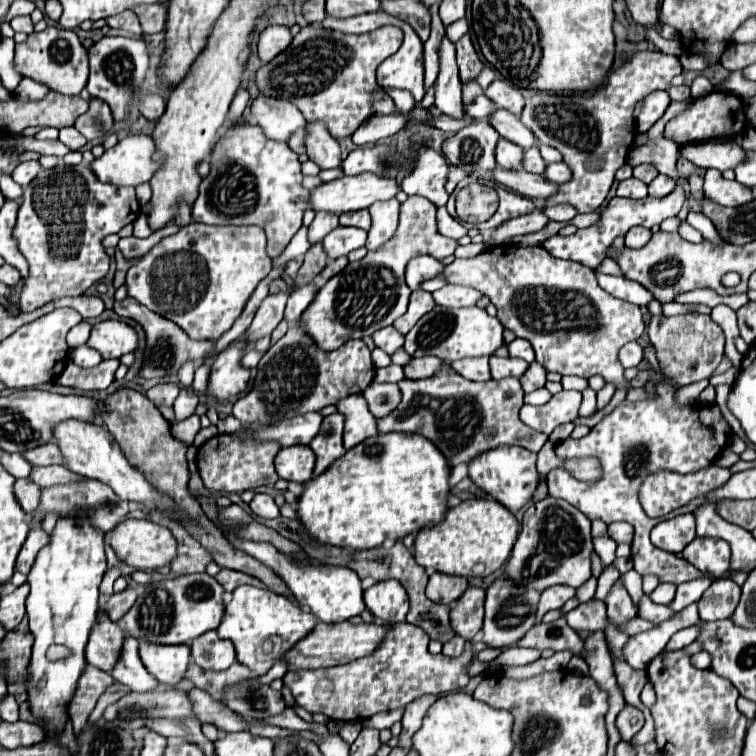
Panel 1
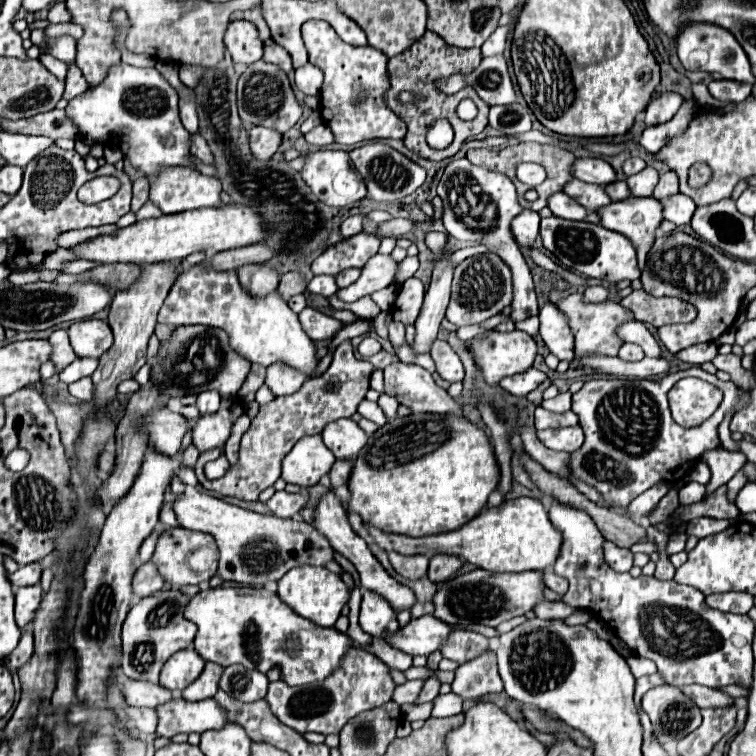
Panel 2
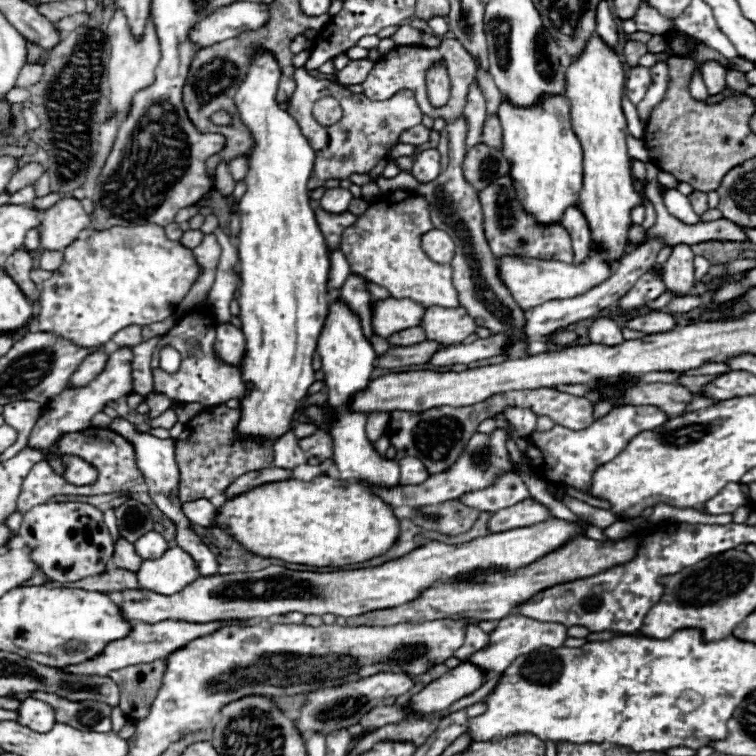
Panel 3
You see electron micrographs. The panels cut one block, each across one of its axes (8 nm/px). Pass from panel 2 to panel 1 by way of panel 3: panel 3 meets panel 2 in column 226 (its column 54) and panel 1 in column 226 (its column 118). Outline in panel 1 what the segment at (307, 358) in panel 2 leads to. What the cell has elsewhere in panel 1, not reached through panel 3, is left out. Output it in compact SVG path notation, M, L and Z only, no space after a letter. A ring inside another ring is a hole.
M188 224L180 228L176 234L162 238L142 260L126 272L128 296L136 298L140 304L150 308L152 312L172 320L178 324L190 338L196 340L216 340L228 328L232 328L234 320L244 310L248 296L254 292L260 280L264 280L272 270L272 260L266 254L266 236L262 228L256 226L234 226L234 228L218 228L208 224Z

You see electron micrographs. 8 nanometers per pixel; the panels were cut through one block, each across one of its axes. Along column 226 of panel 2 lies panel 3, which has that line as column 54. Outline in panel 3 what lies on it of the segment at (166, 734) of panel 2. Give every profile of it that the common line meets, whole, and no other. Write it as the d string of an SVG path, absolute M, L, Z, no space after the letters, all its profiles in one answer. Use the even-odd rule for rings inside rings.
M28 698L26 702L20 704L16 722L34 732L48 732L56 724L54 710L48 704L34 700L34 698Z

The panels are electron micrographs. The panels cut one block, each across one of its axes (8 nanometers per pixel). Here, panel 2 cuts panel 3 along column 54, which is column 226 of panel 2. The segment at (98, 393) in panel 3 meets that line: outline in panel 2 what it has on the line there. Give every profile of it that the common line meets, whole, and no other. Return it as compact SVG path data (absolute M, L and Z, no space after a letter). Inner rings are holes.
M224 396L220 410L208 416L200 416L192 428L194 444L200 452L222 448L230 436L230 428L244 414L246 404L240 400L240 396Z

